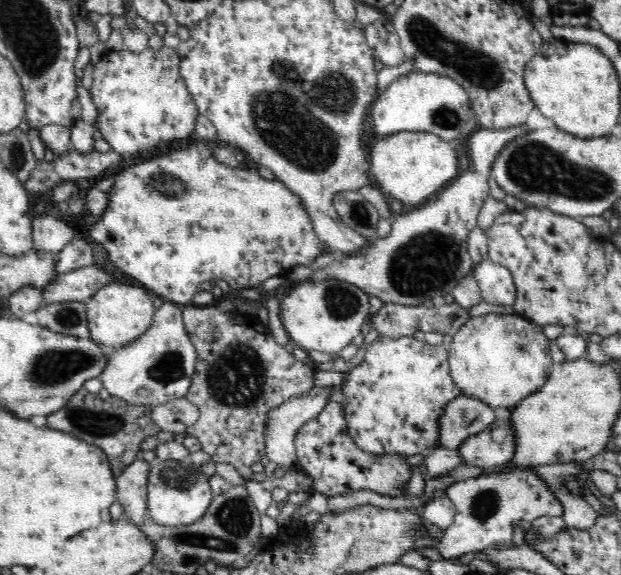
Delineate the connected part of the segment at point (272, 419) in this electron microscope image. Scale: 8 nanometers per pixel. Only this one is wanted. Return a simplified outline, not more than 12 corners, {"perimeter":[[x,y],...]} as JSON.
{"perimeter":[[337,387],[312,388],[268,413],[265,461],[292,469],[298,428]]}

